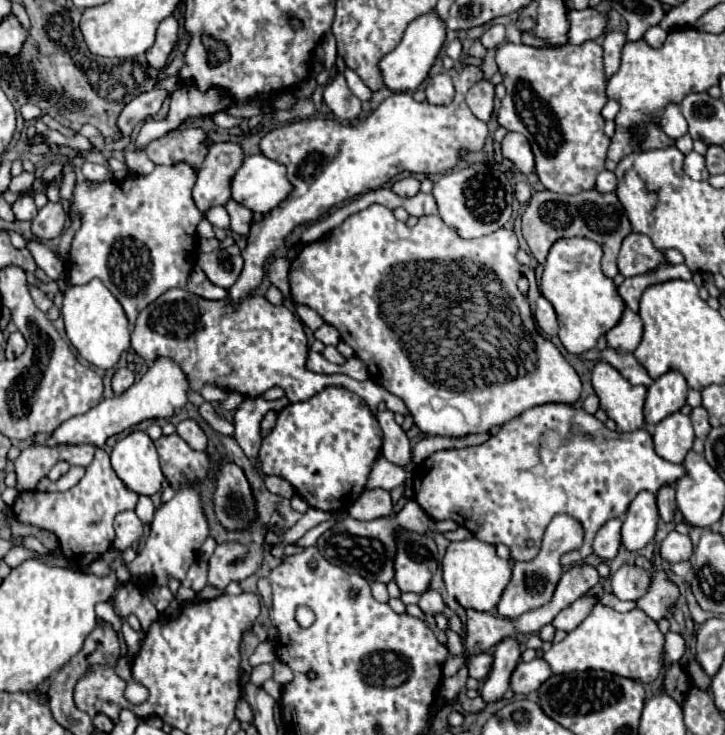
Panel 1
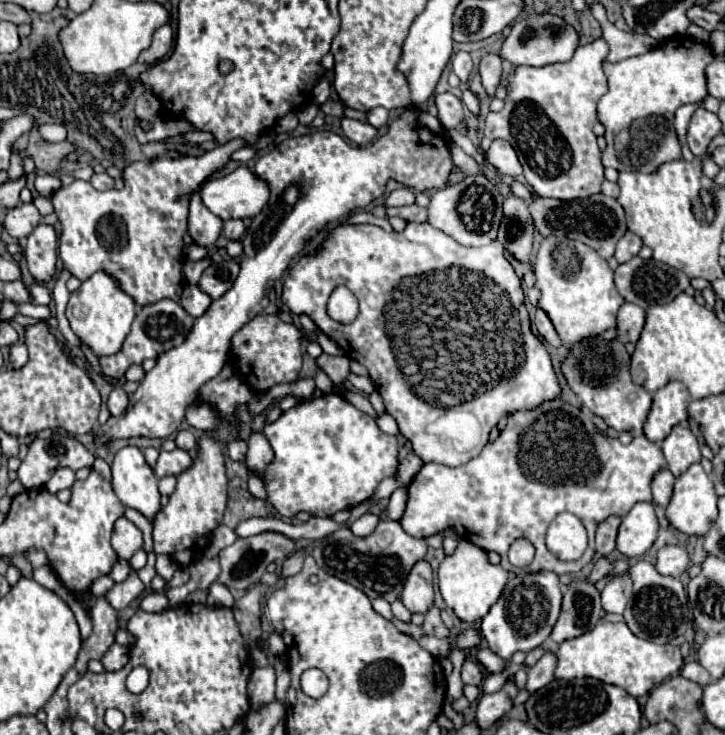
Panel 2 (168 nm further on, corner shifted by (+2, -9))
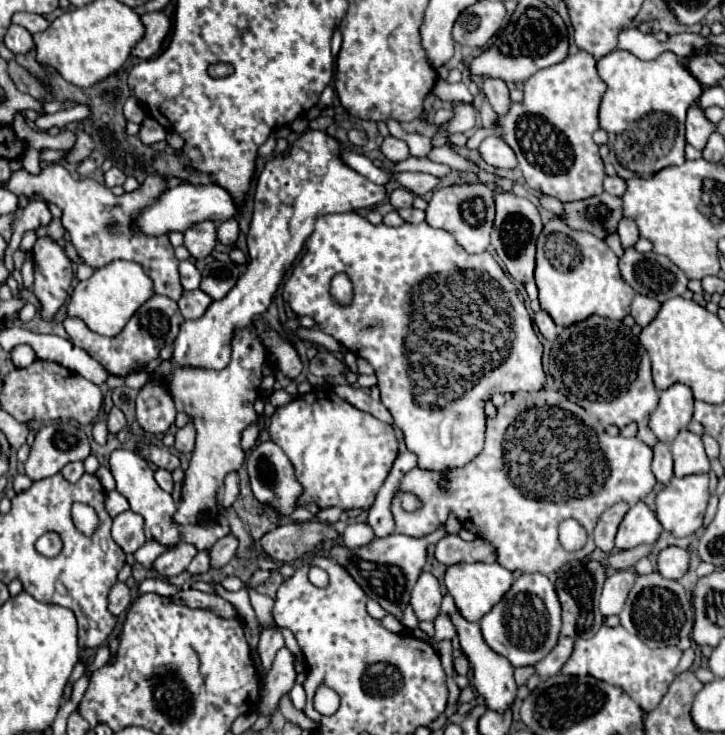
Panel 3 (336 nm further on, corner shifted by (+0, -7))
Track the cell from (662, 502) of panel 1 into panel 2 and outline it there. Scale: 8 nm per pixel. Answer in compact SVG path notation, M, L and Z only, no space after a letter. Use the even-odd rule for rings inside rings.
M663 469L655 475L653 483L651 483L651 489L653 489L653 501L661 507L667 507L669 501L671 501L671 493L673 493L673 483L675 483L675 477L671 475L669 469Z

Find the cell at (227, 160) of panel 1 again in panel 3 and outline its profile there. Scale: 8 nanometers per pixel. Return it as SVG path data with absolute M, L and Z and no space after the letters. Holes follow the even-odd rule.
M199 223L197 227L191 227L189 231L183 233L185 237L185 247L191 253L193 259L205 259L211 255L215 243L217 243L217 229L215 223Z

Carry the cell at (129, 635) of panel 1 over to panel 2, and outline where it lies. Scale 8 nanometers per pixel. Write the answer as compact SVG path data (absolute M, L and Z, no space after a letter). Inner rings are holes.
M121 517L121 519L115 521L111 543L113 543L113 549L115 549L117 557L129 561L133 557L133 553L143 547L141 531L131 521L127 521L125 517Z

